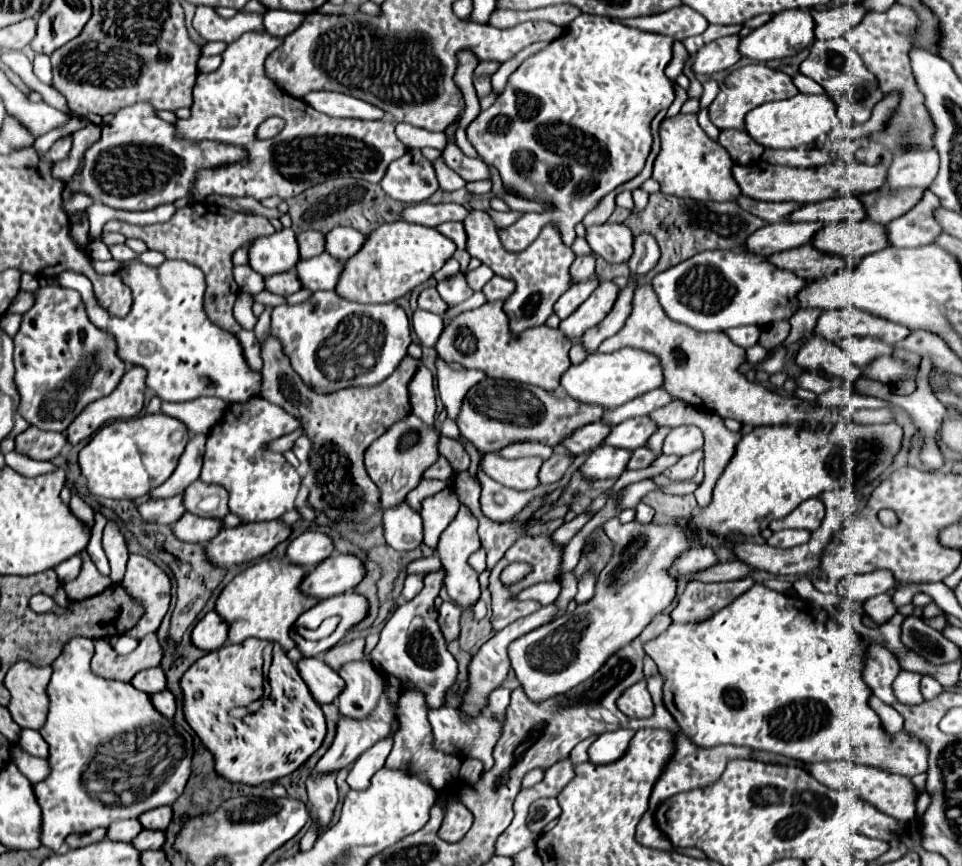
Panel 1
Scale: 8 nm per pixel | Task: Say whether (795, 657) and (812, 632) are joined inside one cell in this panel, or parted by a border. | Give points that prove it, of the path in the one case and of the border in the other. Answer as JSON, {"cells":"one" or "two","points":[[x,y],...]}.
{"cells":"one","points":[[789,658],[791,644]]}

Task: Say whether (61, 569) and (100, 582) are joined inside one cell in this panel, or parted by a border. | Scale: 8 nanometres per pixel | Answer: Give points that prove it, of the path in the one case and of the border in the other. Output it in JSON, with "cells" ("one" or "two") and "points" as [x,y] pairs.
{"cells":"two","points":[[63,585],[66,582],[71,582],[72,580],[75,580],[78,577],[78,574],[80,573],[82,567],[82,559],[79,555]]}

